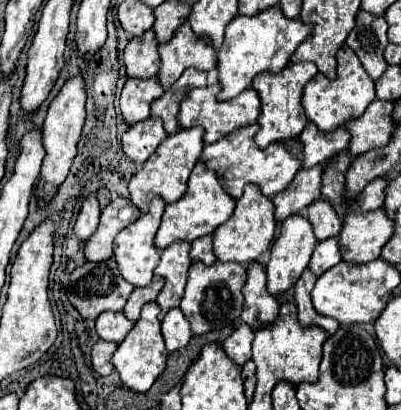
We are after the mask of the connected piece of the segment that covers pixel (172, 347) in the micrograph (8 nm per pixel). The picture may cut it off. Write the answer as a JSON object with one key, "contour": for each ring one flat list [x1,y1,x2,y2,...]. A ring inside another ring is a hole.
{"contour":[[173,307,171,311,167,311,167,315,161,323,161,331,165,337,167,351,177,351,177,349,185,347,189,343,189,339,193,337,191,327,179,307]]}

